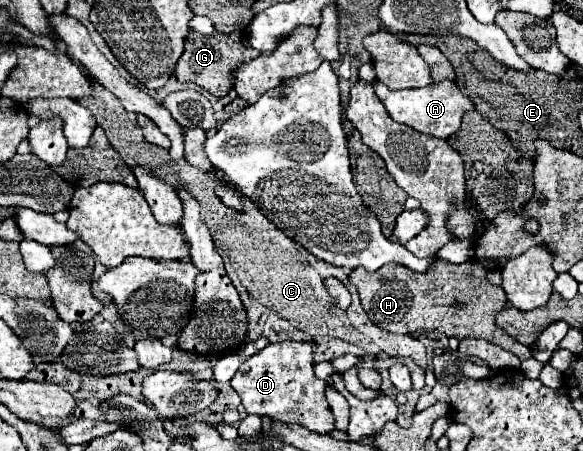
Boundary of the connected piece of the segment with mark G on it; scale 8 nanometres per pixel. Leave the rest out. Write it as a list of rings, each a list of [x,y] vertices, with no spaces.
[[[214,32],[212,36],[192,34],[190,38],[186,38],[184,52],[176,64],[176,78],[178,82],[194,82],[212,96],[226,96],[228,90],[232,88],[230,72],[240,64],[258,56],[260,52],[248,44],[246,32],[232,32],[232,34]]]

